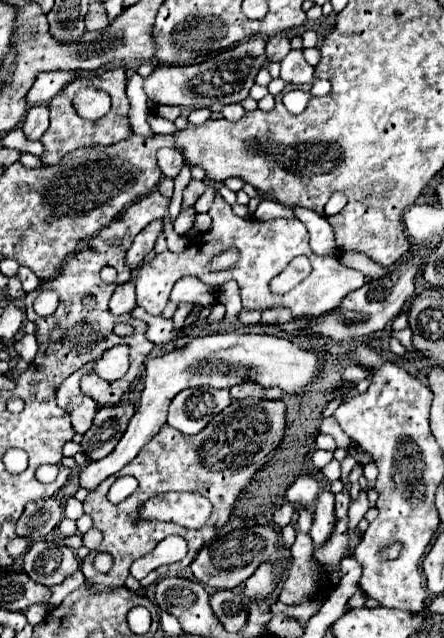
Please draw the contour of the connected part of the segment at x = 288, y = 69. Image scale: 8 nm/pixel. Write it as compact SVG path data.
M291 50L285 56L285 60L281 62L281 78L285 82L295 82L295 84L313 82L313 68L309 68L309 64L305 62L301 50Z

